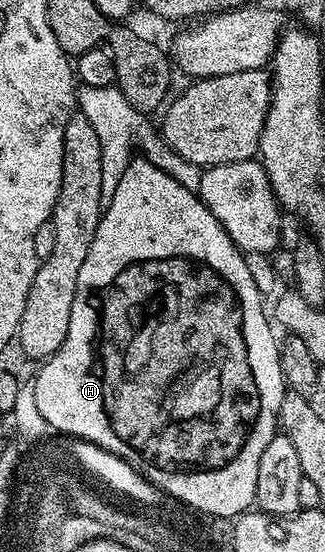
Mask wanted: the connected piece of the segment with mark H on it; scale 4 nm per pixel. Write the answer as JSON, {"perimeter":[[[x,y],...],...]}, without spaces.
{"perimeter":[[[134,155],[127,170],[123,170],[123,178],[119,178],[119,186],[115,186],[111,206],[102,211],[91,250],[87,250],[87,258],[79,270],[75,302],[71,302],[71,326],[67,326],[67,338],[56,354],[38,367],[41,369],[37,372],[37,381],[31,384],[35,406],[50,429],[67,437],[77,437],[97,444],[110,457],[129,463],[162,493],[170,492],[175,499],[190,504],[189,508],[194,513],[205,513],[216,518],[236,518],[254,507],[259,458],[263,458],[267,442],[278,435],[281,403],[287,391],[279,366],[279,340],[273,337],[274,325],[271,320],[269,325],[265,317],[266,305],[255,286],[255,278],[251,278],[251,270],[247,270],[245,257],[246,253],[237,248],[235,242],[231,242],[227,230],[223,230],[215,214],[211,214],[209,207],[201,201],[194,189],[175,182],[171,174],[159,170],[159,166],[144,156]]]}

